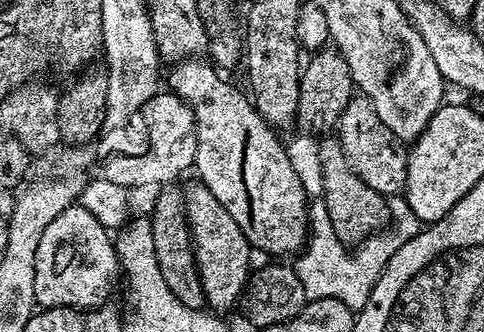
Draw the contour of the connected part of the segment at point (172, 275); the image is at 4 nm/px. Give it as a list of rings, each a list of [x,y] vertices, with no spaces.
[[[167,186],[155,200],[155,209],[149,213],[153,226],[153,250],[157,250],[157,266],[165,282],[169,285],[169,294],[189,308],[202,309],[206,305],[205,290],[199,277],[199,267],[195,261],[195,250],[191,243],[191,229],[187,227],[187,214],[183,211],[183,198],[180,189]]]

